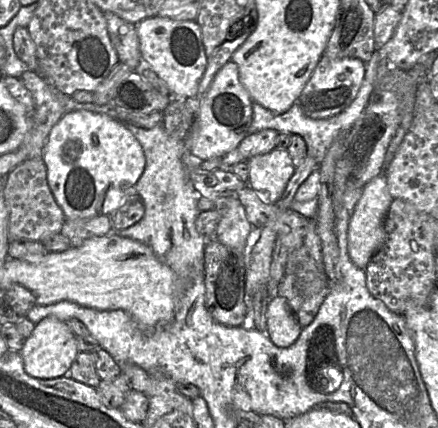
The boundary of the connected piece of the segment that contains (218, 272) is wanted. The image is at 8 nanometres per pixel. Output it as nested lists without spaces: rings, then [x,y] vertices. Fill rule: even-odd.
[[[210,238],[204,248],[204,283],[206,307],[218,323],[241,327],[247,316],[245,304],[245,257],[244,254],[225,246],[216,238]]]

